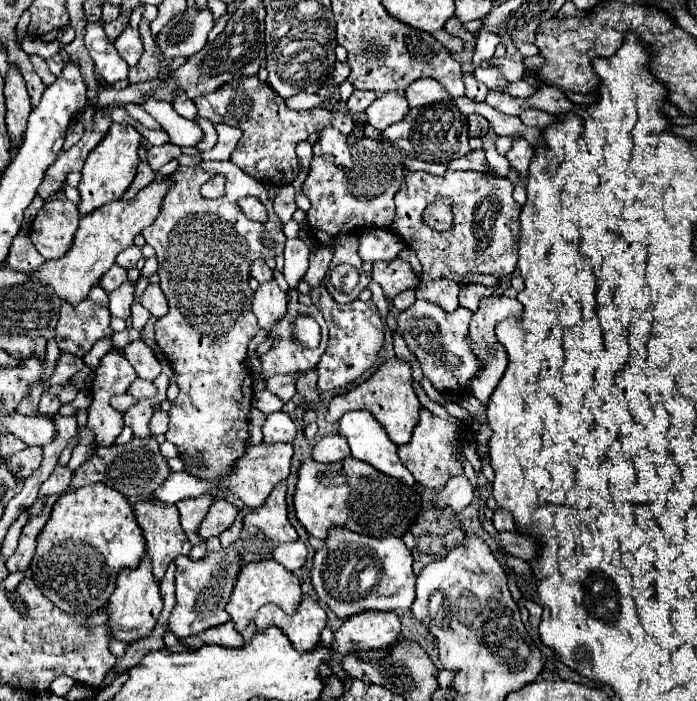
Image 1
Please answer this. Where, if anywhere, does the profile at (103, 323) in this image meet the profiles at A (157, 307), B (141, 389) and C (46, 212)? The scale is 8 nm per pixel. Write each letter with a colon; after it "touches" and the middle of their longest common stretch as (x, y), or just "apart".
A: apart
B: apart
C: apart

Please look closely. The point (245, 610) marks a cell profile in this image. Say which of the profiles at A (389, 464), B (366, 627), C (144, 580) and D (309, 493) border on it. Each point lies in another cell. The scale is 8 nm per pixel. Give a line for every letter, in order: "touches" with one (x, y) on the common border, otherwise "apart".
A: apart
B: apart
C: apart
D: apart

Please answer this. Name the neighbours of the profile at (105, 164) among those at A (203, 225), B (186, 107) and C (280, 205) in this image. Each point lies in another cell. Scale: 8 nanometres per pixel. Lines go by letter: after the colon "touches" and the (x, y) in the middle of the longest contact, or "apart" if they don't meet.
A: apart
B: apart
C: apart

